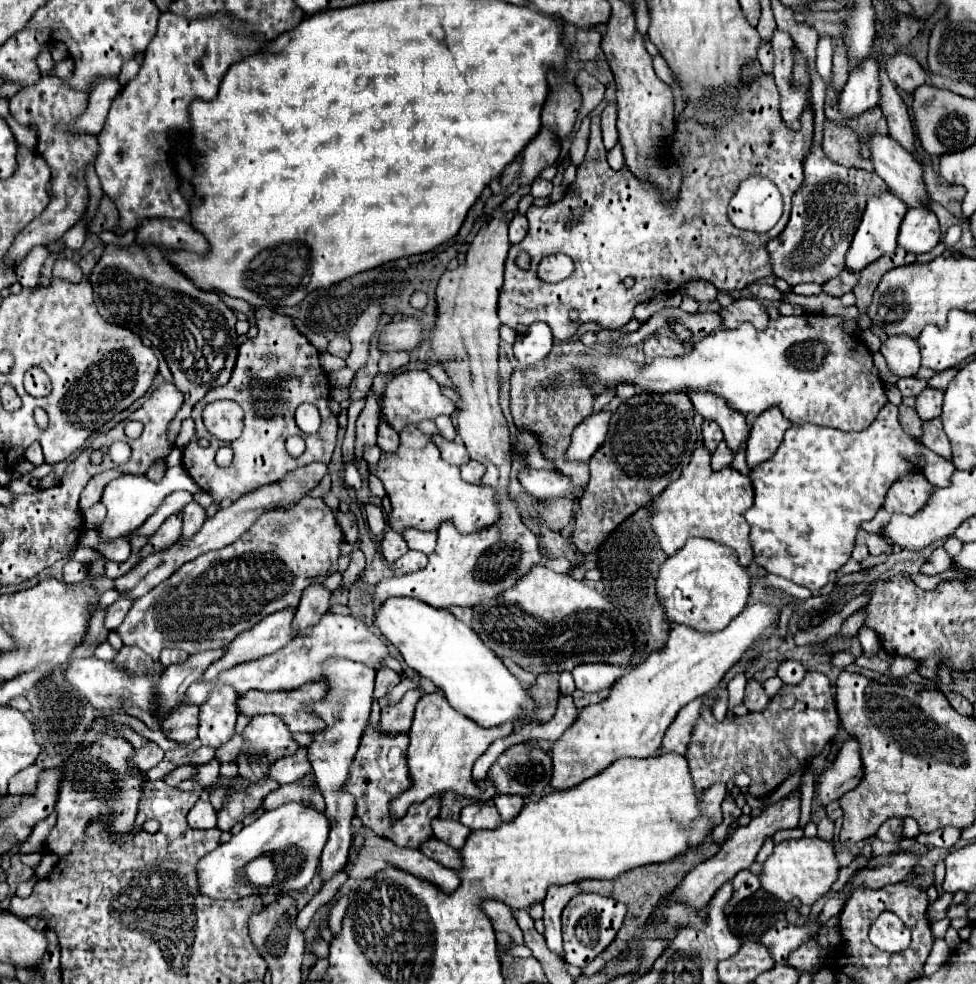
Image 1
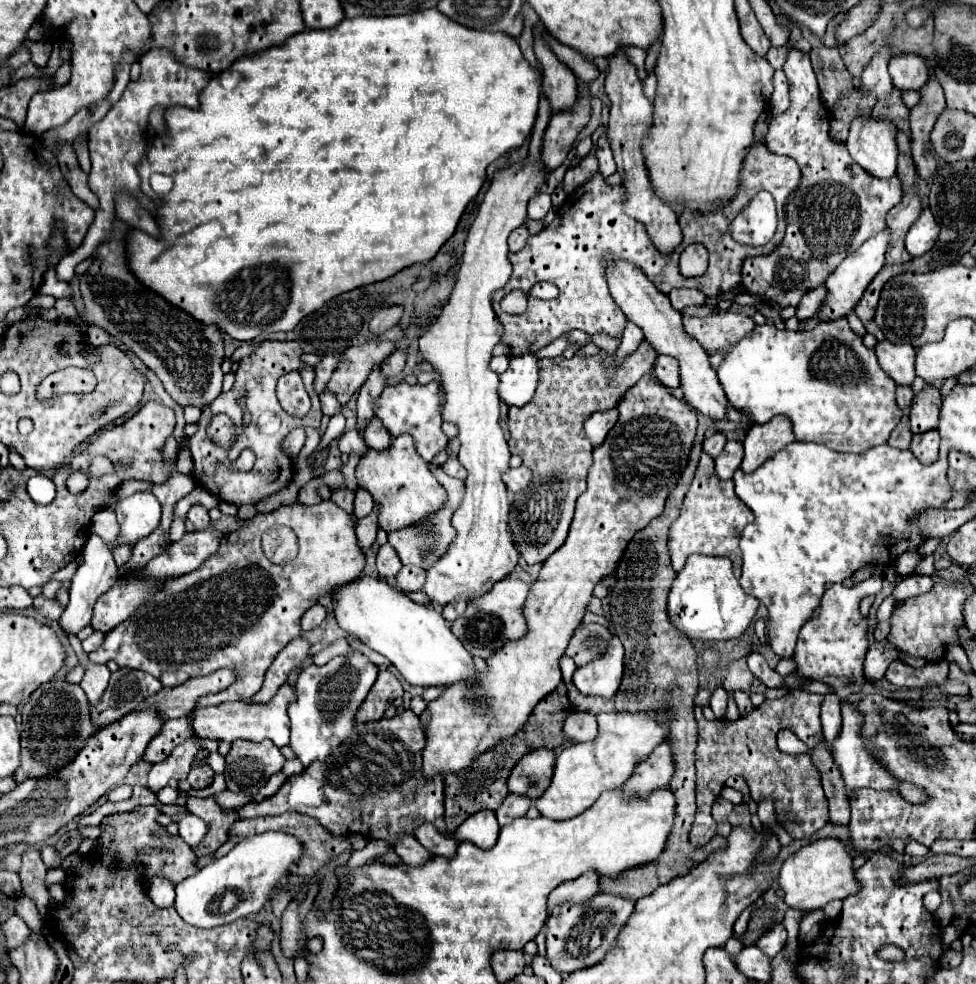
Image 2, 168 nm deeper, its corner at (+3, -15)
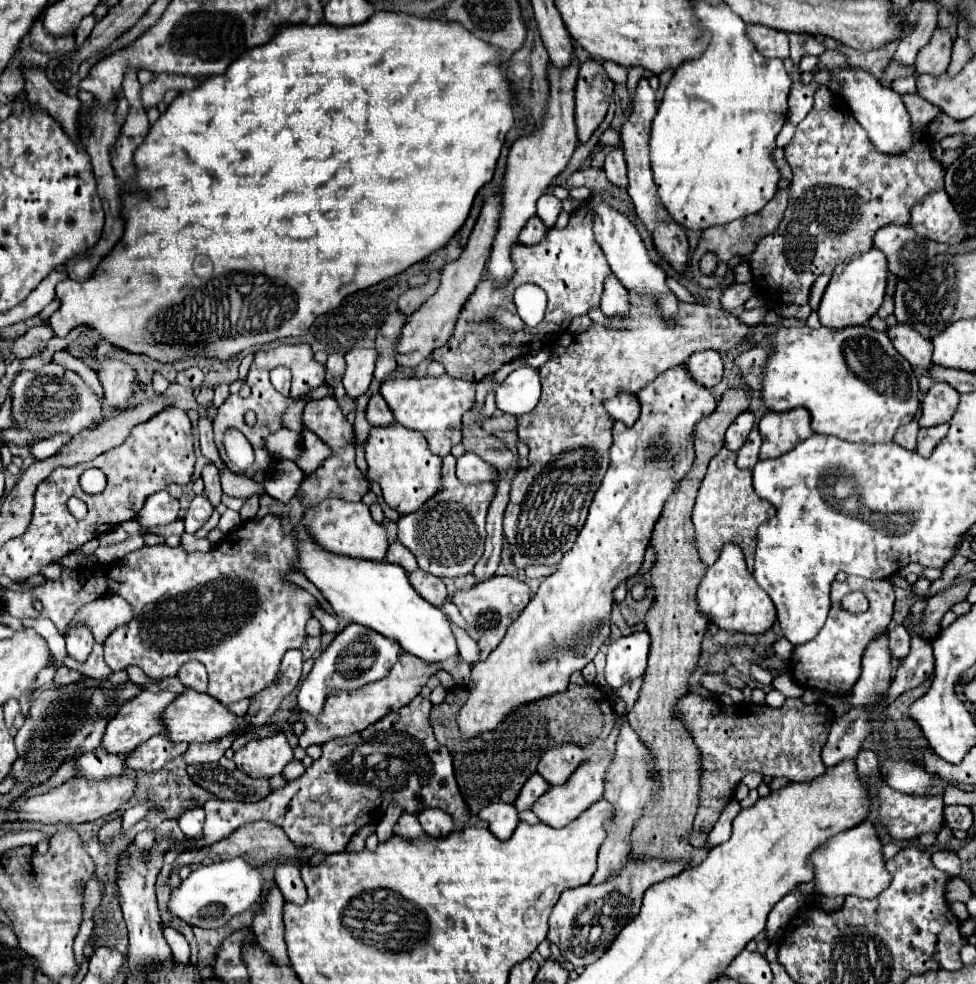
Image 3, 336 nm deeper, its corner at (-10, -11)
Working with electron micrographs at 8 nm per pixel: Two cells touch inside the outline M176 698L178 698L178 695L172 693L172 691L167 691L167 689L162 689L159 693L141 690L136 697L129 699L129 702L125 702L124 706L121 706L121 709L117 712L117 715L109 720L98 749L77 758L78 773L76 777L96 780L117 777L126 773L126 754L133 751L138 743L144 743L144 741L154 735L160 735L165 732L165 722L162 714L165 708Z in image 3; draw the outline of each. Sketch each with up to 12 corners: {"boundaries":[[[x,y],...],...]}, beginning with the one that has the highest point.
{"boundaries":[[[141,690],[109,720],[98,748],[128,754],[164,733],[178,695]],[[101,748],[77,758],[76,777],[96,780],[127,771],[126,754]]]}

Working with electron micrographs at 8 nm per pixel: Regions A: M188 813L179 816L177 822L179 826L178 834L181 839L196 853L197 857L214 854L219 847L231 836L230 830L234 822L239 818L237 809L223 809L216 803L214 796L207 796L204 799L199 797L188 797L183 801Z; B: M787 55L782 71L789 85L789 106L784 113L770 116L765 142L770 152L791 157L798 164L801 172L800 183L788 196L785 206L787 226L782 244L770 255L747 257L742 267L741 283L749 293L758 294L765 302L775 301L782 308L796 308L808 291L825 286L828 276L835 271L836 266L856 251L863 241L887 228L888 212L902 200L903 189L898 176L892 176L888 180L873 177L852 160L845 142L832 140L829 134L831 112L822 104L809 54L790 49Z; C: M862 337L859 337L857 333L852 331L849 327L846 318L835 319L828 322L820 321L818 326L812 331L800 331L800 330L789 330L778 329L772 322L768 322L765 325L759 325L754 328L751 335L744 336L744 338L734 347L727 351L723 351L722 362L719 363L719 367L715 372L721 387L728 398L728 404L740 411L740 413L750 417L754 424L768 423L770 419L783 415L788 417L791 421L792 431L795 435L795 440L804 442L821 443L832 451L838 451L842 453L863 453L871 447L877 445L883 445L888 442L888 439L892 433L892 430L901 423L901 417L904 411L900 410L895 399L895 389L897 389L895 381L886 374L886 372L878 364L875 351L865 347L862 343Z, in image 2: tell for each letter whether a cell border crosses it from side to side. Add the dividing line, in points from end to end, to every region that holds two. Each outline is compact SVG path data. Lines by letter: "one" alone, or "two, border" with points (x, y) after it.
A: two, border (188, 812), (197, 814), (207, 825), (204, 837), (192, 846)
B: one
C: one

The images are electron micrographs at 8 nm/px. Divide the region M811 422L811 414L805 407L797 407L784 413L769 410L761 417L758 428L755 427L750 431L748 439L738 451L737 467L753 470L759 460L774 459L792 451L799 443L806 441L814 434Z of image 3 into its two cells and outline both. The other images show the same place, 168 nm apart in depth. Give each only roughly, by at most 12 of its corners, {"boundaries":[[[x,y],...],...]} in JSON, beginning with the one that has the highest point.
{"boundaries":[[[805,407],[769,410],[758,424],[760,460],[781,457],[814,434]],[[757,427],[750,431],[741,450],[737,467],[753,470],[760,460],[762,438]]]}

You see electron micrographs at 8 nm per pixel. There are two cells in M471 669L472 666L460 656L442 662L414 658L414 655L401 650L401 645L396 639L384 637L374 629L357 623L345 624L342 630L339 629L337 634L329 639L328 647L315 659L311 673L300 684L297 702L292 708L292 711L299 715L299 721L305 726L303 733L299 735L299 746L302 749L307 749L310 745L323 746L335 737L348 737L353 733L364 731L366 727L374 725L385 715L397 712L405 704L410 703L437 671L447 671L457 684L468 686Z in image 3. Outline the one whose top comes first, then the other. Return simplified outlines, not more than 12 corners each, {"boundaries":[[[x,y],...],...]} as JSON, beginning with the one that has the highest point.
{"boundaries":[[[348,623],[301,682],[297,702],[318,716],[331,691],[389,674],[396,639]],[[405,651],[389,674],[331,691],[320,715],[299,708],[302,749],[364,731],[419,695],[437,671],[468,686],[472,666]]]}

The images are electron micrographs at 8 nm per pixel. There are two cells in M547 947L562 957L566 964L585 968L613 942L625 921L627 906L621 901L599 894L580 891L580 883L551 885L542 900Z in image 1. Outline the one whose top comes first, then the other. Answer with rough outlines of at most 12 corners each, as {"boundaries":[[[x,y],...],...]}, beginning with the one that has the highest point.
{"boundaries":[[[580,883],[551,885],[542,900],[544,940],[564,957],[562,912]],[[580,891],[562,912],[564,962],[585,968],[625,921],[621,901]]]}

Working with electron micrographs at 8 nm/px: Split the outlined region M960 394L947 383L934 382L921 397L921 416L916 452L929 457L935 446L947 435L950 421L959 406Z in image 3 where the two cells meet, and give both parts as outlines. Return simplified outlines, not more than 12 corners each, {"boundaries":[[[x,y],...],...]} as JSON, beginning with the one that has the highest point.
{"boundaries":[[[934,382],[921,397],[920,428],[950,422],[960,394]],[[950,422],[920,428],[916,452],[929,457],[947,435]]]}

